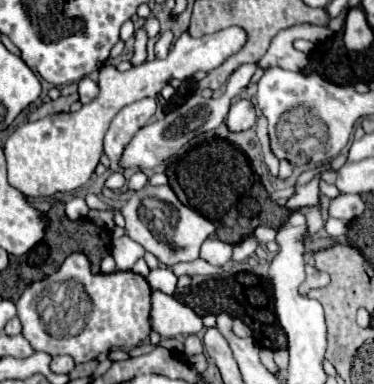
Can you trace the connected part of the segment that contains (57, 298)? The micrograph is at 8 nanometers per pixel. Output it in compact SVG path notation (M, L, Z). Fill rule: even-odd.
M72 253L56 273L30 283L16 307L18 319L22 321L22 335L34 351L44 351L52 357L70 355L76 363L86 363L104 351L128 351L148 339L152 331L150 295L152 289L142 275L132 271L92 275L88 257L84 253Z

